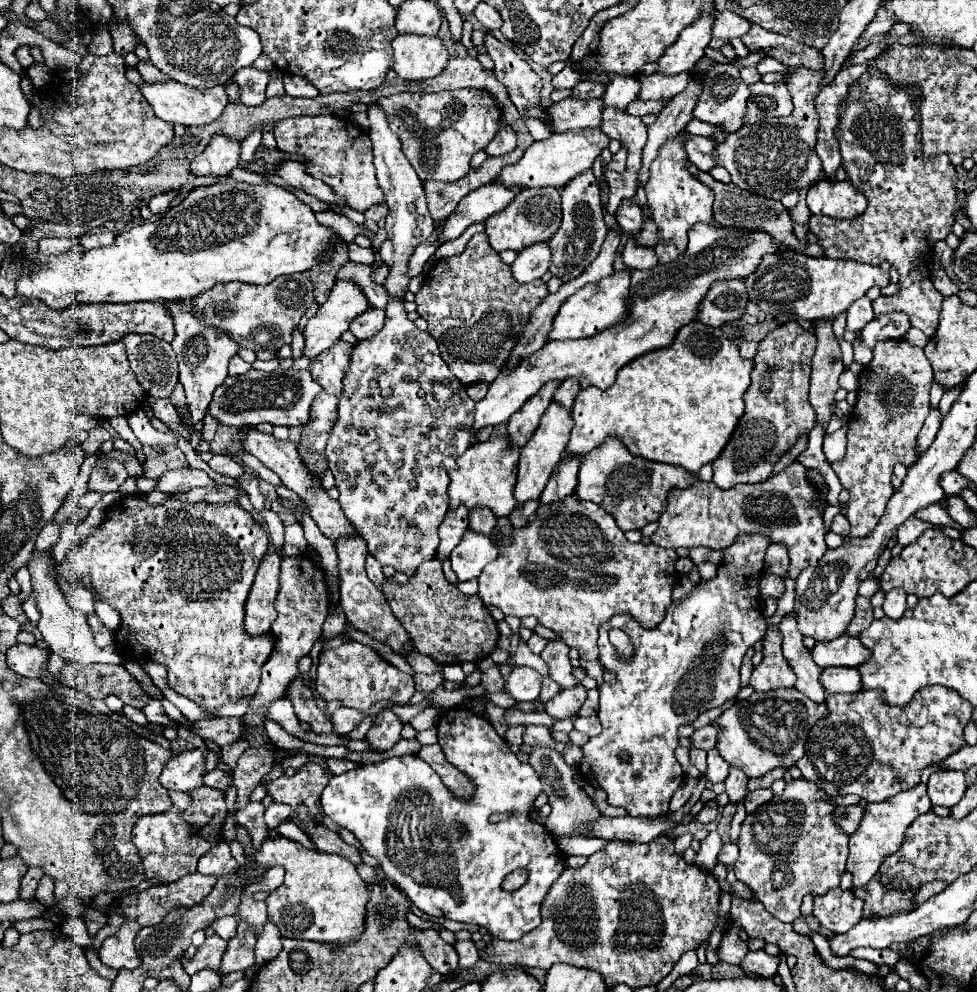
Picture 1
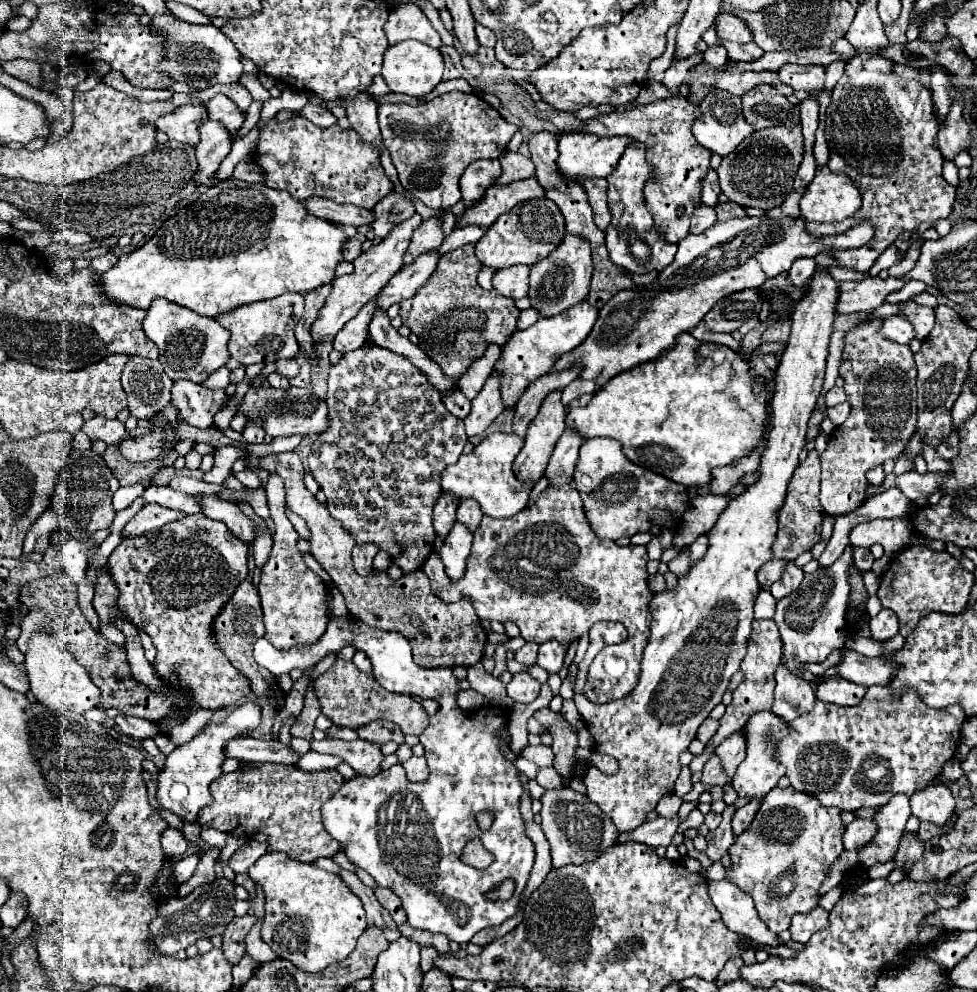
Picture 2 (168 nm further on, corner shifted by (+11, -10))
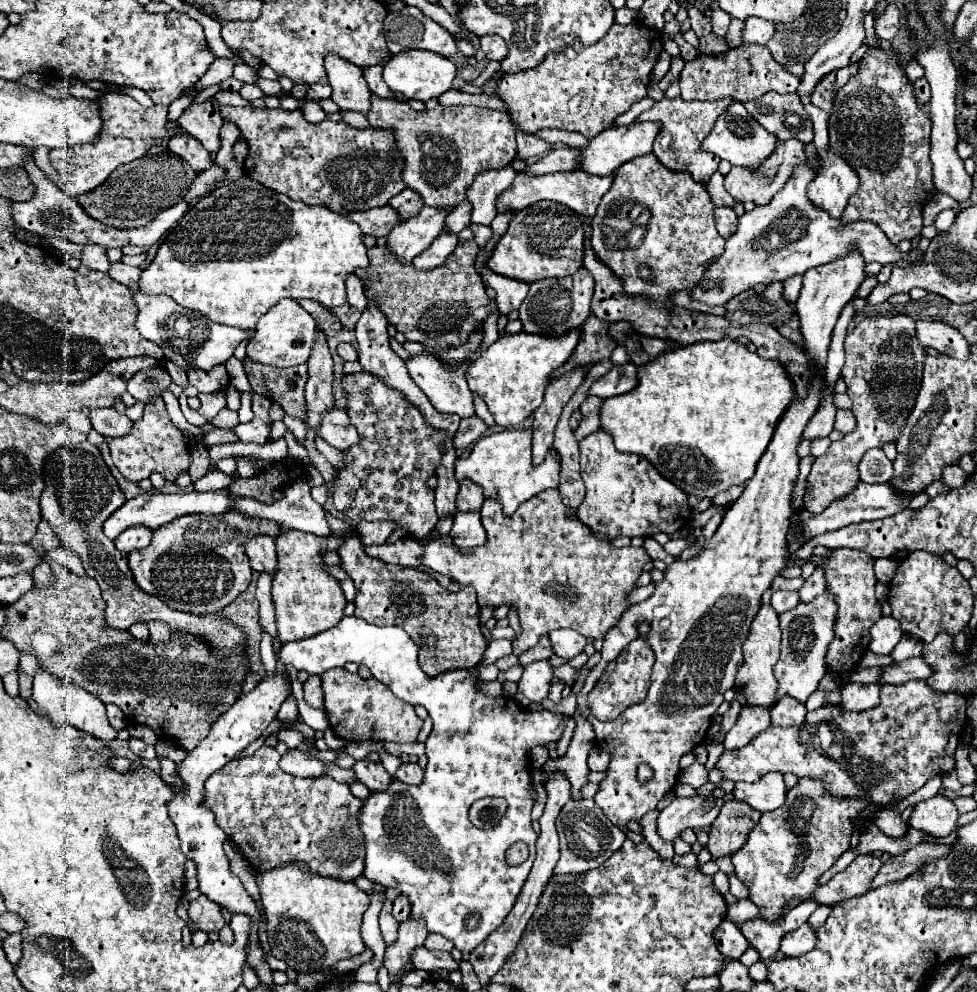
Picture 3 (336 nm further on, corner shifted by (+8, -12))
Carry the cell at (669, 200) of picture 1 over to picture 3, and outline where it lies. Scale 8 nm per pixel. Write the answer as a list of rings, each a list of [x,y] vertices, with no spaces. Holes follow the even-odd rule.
[[[663,98],[661,102],[655,102],[647,112],[643,112],[641,116],[637,116],[635,122],[659,122],[661,130],[653,142],[653,154],[657,156],[657,160],[661,164],[665,164],[669,170],[683,170],[689,172],[693,176],[693,180],[697,184],[707,184],[713,176],[713,172],[717,172],[717,156],[703,152],[699,148],[701,140],[707,136],[707,132],[711,132],[715,120],[719,118],[719,114],[727,108],[727,104],[731,104],[733,100],[717,100],[717,102],[685,102],[683,98]]]

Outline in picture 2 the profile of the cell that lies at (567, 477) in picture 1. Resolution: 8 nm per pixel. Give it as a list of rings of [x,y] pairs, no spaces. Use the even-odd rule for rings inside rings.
[[[564,430],[564,434],[560,436],[554,454],[548,462],[546,474],[550,478],[550,484],[568,484],[572,480],[574,474],[574,466],[578,460],[578,450],[582,446],[584,438],[580,438],[580,434],[572,432],[572,430]]]

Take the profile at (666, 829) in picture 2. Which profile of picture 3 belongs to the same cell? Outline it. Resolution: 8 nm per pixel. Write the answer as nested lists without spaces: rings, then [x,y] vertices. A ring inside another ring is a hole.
[[[693,796],[693,798],[675,798],[667,808],[659,812],[657,832],[665,842],[679,838],[685,828],[709,828],[723,806],[721,798],[713,796]]]

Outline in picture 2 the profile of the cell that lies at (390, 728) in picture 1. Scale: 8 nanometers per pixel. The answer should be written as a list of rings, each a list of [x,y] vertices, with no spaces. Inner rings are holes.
[[[326,738],[326,740],[310,740],[310,750],[320,752],[320,754],[332,754],[340,756],[344,762],[348,762],[356,774],[360,776],[376,776],[380,772],[380,762],[382,762],[382,752],[378,744],[368,742],[368,740],[336,740],[336,738]]]

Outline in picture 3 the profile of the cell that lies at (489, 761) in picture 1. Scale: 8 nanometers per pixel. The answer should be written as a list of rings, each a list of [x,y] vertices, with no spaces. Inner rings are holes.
[[[343,616],[341,622],[317,636],[287,642],[275,652],[277,662],[283,666],[293,666],[305,670],[307,674],[323,674],[329,668],[345,666],[347,662],[365,664],[371,674],[383,682],[397,698],[417,706],[425,706],[433,718],[433,730],[427,738],[427,770],[425,780],[419,786],[407,786],[401,780],[389,784],[383,792],[369,792],[359,810],[359,828],[365,836],[365,872],[363,876],[375,884],[399,888],[411,902],[411,918],[421,918],[429,932],[437,932],[449,938],[457,950],[471,952],[479,942],[483,942],[493,930],[497,930],[507,914],[511,912],[515,898],[519,896],[529,870],[535,860],[535,840],[537,834],[531,828],[531,774],[527,750],[531,744],[547,744],[561,738],[563,722],[561,714],[543,710],[529,712],[517,704],[511,696],[487,698],[475,688],[475,678],[469,670],[449,670],[435,678],[427,676],[417,664],[415,642],[397,626],[375,626],[357,616]],[[485,796],[501,796],[509,802],[507,814],[501,818],[497,828],[479,830],[469,820],[469,806]],[[515,842],[525,842],[529,846],[529,860],[521,866],[509,866],[505,862],[505,852]]]

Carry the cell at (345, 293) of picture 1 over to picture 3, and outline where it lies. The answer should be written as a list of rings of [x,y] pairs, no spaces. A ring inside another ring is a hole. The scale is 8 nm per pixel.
[[[423,206],[415,218],[397,224],[387,236],[387,250],[391,256],[399,262],[411,262],[419,256],[443,232],[445,214],[447,212],[441,208]]]

